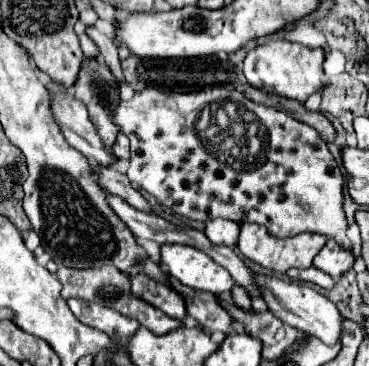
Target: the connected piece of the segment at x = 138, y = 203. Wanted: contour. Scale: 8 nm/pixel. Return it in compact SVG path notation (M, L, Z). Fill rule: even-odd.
M118 159L111 167L96 166L93 170L97 172L97 180L105 190L109 190L115 196L121 196L125 202L129 202L137 210L151 212L151 204L141 196L139 190L131 186L126 175L128 167L129 160Z

